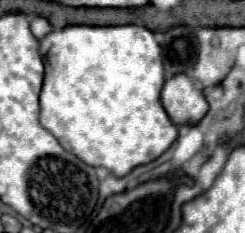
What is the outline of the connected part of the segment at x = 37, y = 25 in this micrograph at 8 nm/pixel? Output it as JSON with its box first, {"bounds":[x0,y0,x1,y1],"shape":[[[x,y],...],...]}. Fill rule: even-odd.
{"bounds":[30,17,52,39],"shape":[[[30,17],[30,29],[32,29],[32,33],[34,33],[38,39],[42,39],[42,37],[46,37],[46,35],[52,31],[52,25],[50,25],[50,21],[44,19],[44,17]]]}

